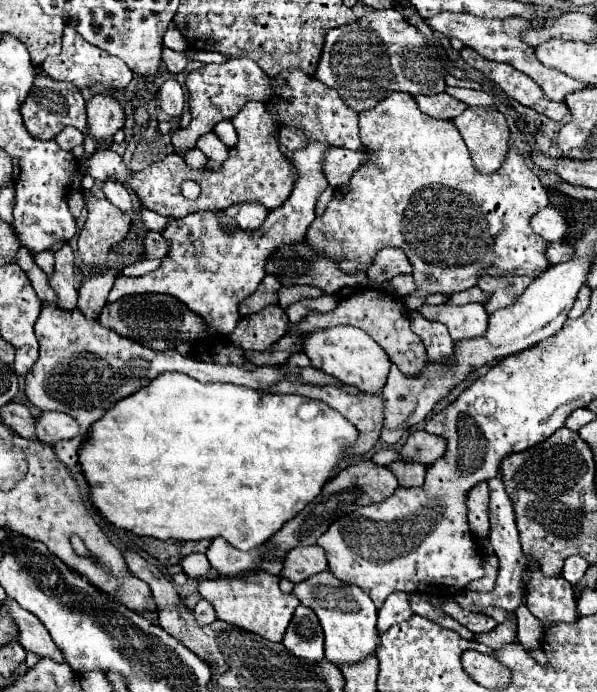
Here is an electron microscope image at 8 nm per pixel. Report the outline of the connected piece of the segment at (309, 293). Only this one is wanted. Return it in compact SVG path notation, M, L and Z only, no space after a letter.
M294 285L290 289L280 289L278 291L278 303L282 309L286 309L290 303L302 299L302 297L322 297L324 291L322 289L316 289L316 287L310 287L310 285Z

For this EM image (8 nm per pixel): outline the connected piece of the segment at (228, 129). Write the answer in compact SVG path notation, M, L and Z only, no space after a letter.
M220 121L220 125L216 125L214 133L218 135L218 139L220 139L220 141L222 141L226 147L232 147L232 145L236 145L236 141L238 141L232 121Z

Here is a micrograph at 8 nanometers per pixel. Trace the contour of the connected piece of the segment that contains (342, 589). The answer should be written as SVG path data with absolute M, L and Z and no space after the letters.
M330 571L316 573L300 583L294 585L292 591L302 605L314 609L314 613L320 619L320 625L324 629L324 647L326 647L326 659L332 663L356 663L362 657L376 653L376 641L378 641L378 629L376 629L376 607L372 599L354 585L344 585L340 579L336 579Z

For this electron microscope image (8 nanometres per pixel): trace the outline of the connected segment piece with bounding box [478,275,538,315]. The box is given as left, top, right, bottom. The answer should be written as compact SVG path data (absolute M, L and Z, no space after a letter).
M484 275L484 277L480 277L478 287L488 295L488 299L484 303L486 313L492 315L498 309L514 305L520 299L520 295L524 293L524 289L536 277L538 275L524 275L524 277L518 277L518 275L508 275L508 277L490 277L490 275Z

